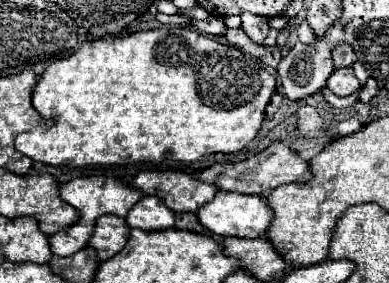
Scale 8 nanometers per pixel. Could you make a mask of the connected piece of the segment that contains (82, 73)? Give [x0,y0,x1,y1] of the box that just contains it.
[16,26,276,168]

